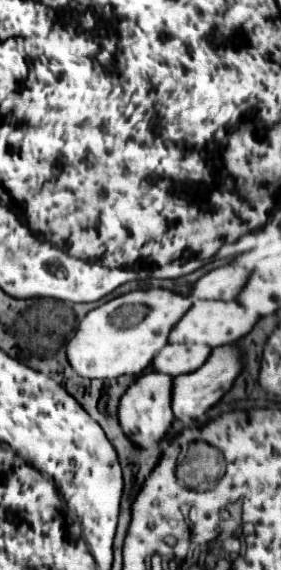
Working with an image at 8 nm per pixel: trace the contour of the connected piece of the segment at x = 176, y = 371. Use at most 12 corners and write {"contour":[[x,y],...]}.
{"contour":[[167,343],[153,359],[155,371],[183,375],[201,367],[211,347]]}

